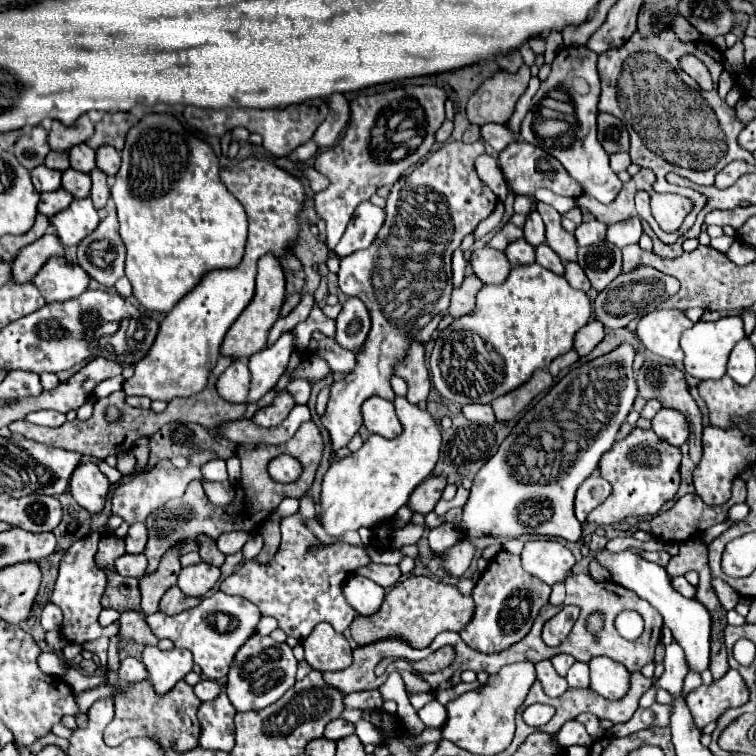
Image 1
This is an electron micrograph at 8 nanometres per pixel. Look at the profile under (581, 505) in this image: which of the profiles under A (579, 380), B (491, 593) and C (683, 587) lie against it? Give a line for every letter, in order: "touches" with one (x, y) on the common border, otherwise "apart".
A: touches (574, 498)
B: apart
C: apart

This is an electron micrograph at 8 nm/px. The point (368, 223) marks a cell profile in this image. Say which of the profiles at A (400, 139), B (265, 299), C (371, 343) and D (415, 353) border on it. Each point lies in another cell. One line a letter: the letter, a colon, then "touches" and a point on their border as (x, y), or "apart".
A: touches (349, 222)
B: apart
C: touches (373, 240)
D: apart

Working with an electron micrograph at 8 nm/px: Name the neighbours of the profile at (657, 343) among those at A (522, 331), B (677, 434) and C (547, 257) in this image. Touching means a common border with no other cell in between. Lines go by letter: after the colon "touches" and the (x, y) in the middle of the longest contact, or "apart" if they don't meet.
A: apart
B: apart
C: apart

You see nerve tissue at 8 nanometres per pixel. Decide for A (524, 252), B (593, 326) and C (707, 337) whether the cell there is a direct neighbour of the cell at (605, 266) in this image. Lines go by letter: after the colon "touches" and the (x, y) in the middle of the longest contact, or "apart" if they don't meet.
A: apart
B: apart
C: apart

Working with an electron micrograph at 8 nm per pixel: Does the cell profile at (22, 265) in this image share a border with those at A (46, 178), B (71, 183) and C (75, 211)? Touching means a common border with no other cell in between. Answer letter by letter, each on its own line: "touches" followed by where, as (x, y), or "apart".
A: apart
B: apart
C: touches (59, 240)

